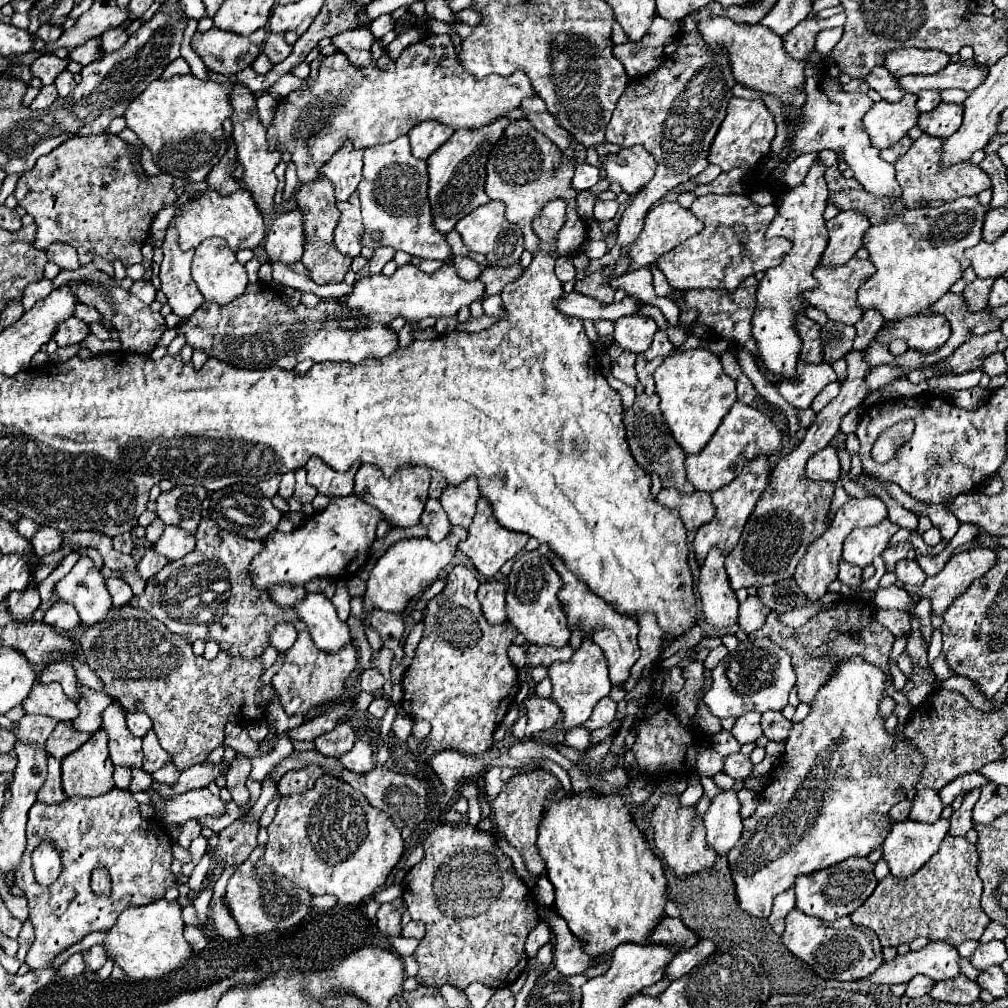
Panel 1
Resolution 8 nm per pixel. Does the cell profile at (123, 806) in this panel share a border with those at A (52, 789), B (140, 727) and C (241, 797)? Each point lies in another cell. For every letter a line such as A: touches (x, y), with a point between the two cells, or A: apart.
A: touches (51, 803)
B: apart
C: apart

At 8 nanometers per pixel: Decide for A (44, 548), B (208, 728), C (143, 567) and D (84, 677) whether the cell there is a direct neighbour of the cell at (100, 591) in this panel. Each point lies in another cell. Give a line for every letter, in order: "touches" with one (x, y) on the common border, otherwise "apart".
A: apart
B: touches (100, 620)
C: apart
D: apart

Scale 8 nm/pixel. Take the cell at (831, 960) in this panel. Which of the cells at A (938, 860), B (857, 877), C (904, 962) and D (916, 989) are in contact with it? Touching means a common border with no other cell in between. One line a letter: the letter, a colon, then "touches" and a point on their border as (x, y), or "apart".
A: touches (866, 927)
B: touches (819, 917)
C: touches (875, 969)
D: apart

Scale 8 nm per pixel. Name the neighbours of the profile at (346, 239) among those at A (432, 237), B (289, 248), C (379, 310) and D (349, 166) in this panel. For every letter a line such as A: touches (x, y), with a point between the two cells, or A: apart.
A: touches (362, 218)
B: apart
C: apart
D: touches (348, 198)

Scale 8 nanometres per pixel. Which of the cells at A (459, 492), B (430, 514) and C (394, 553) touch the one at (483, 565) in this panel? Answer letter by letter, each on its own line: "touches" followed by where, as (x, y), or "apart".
A: touches (474, 512)
B: apart
C: touches (463, 539)

